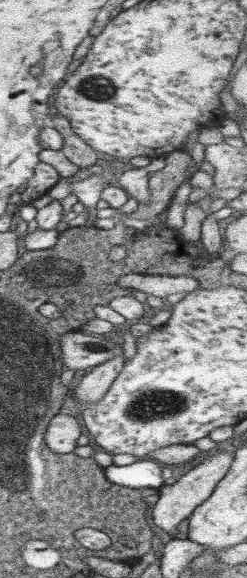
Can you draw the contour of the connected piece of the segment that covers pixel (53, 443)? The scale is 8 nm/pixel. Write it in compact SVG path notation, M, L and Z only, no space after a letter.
M57 413L50 418L44 432L44 443L47 451L67 454L77 445L81 428L74 417Z

